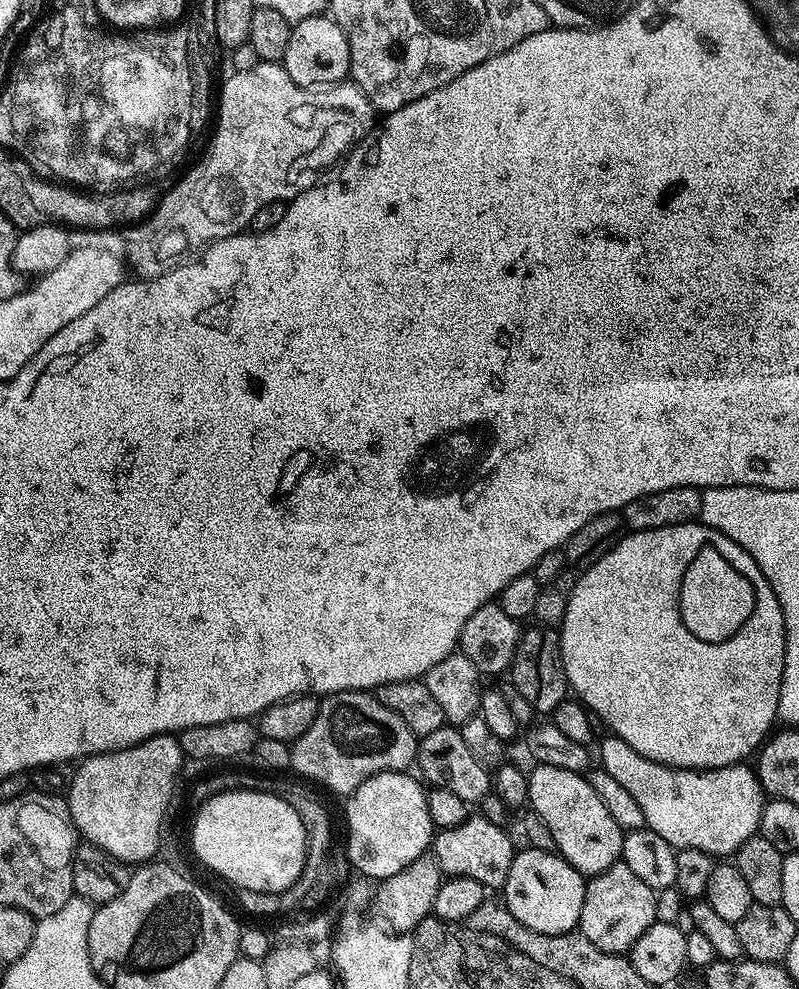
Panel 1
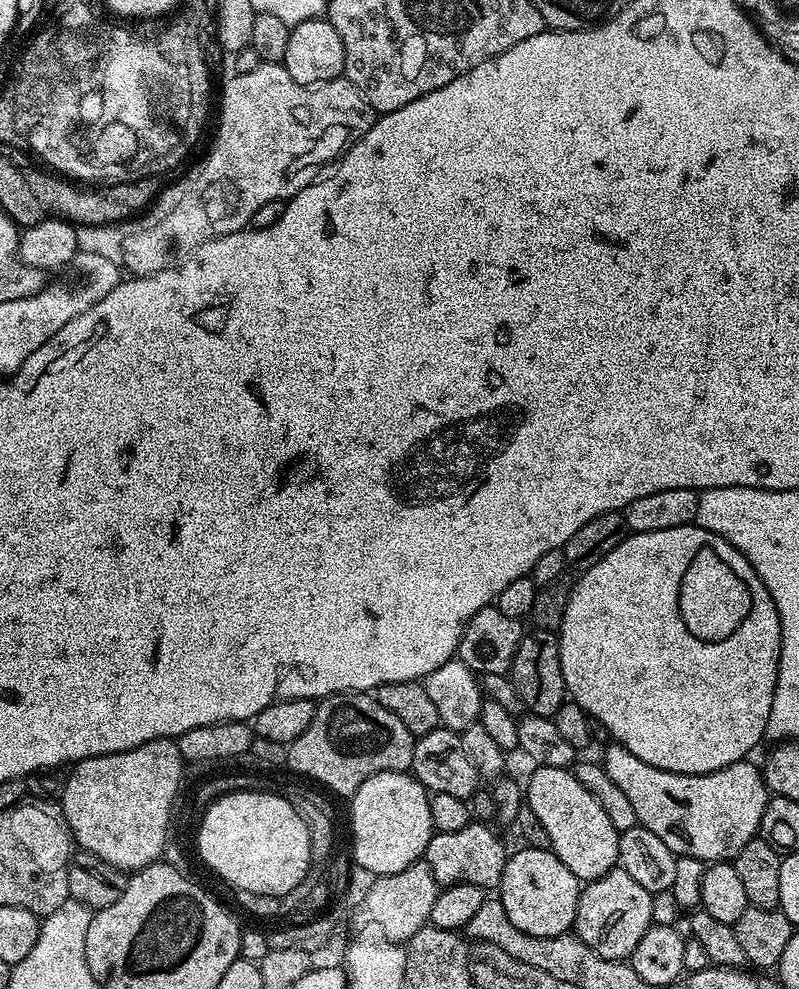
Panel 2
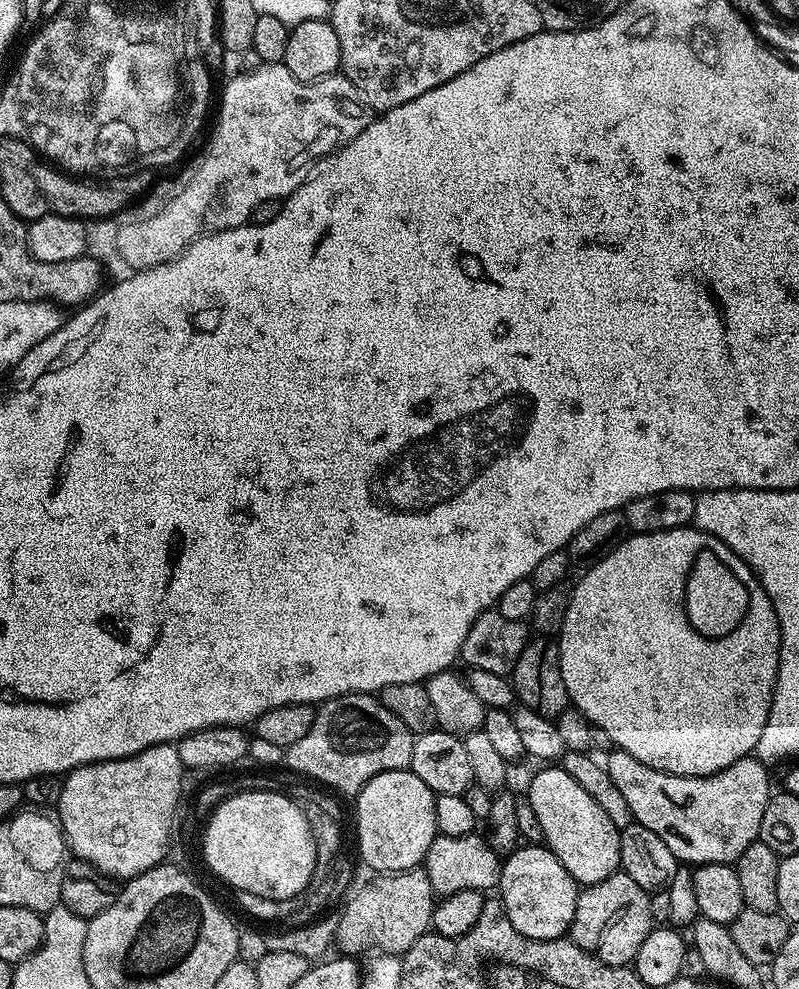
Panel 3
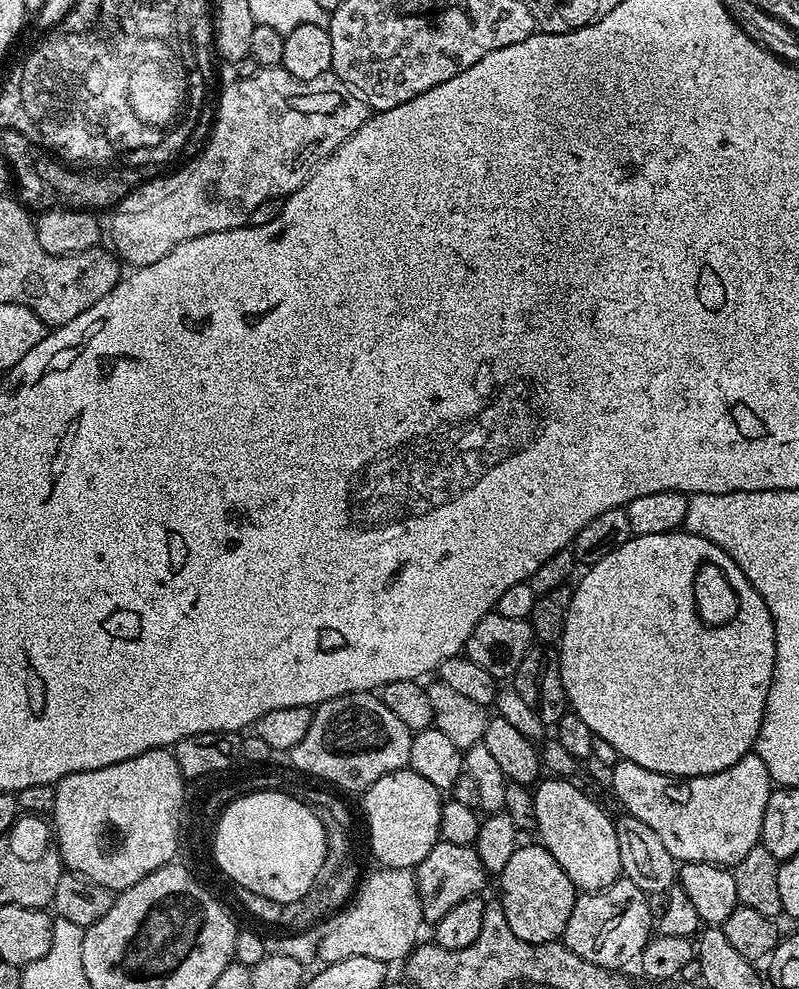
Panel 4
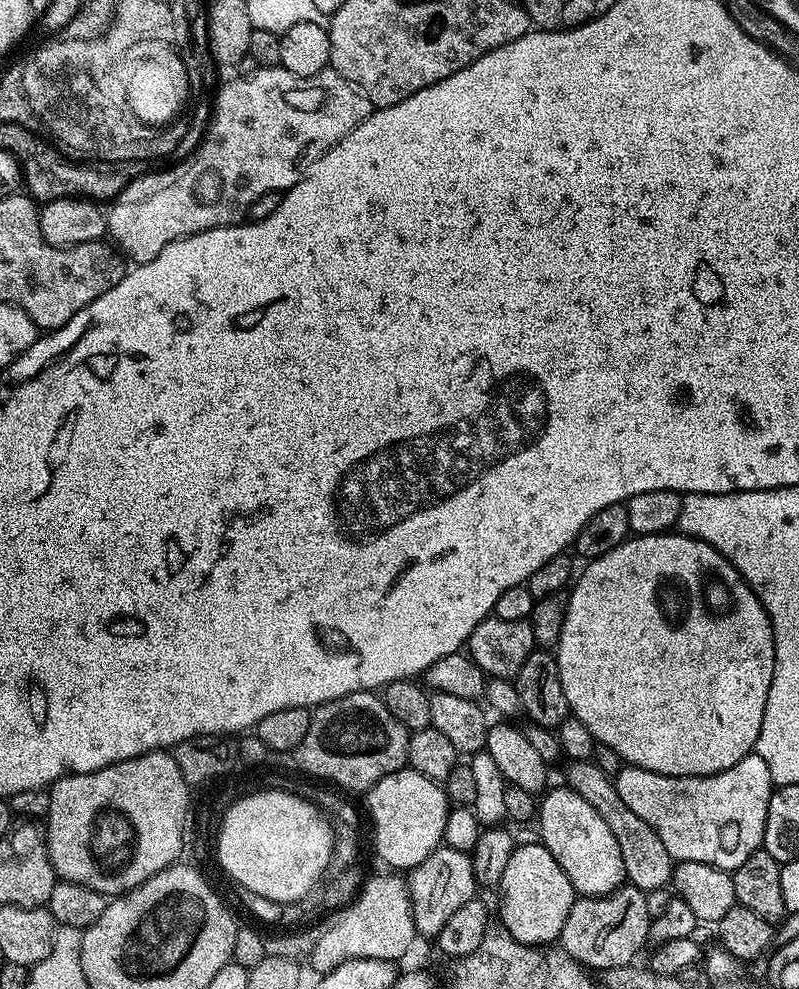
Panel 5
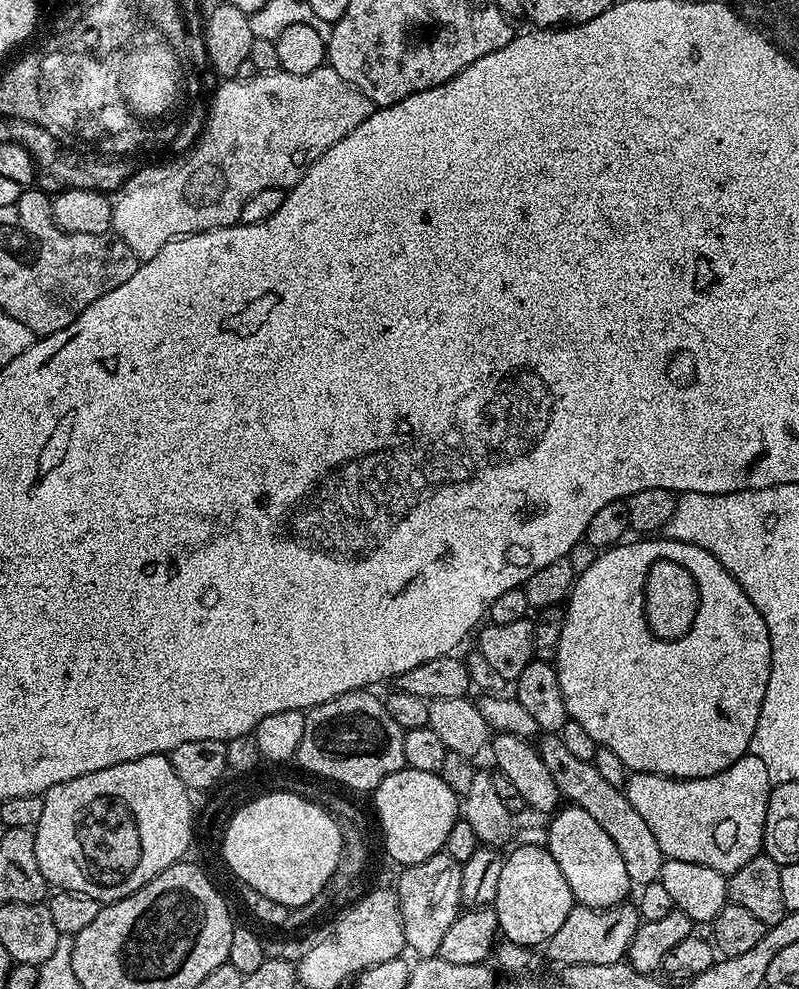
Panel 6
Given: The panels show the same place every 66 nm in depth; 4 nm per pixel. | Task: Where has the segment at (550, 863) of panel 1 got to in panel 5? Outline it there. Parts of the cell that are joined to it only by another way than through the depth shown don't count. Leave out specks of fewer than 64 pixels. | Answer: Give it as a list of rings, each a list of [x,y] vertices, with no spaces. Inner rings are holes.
[[[543,843],[513,847],[498,885],[499,892],[499,919],[504,928],[510,930],[518,942],[533,946],[548,946],[559,941],[566,914],[570,914],[572,903],[578,899],[570,878],[566,878],[566,870],[558,866],[554,854],[550,854]]]

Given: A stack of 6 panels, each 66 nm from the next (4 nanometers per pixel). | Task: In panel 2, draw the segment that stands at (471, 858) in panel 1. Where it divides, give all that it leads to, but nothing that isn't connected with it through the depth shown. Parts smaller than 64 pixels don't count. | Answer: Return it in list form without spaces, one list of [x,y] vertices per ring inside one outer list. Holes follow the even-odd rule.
[[[473,822],[462,830],[433,834],[423,859],[427,860],[437,885],[473,884],[486,890],[495,889],[499,885],[504,873],[505,844],[499,835],[495,836],[488,828],[487,823]]]

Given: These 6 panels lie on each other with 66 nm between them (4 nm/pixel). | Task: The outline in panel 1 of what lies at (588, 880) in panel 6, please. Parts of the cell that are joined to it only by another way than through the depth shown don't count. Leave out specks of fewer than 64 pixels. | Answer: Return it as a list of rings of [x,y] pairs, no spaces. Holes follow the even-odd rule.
[[[537,763],[535,767],[528,772],[528,804],[550,826],[556,852],[588,878],[617,863],[626,833],[610,818],[610,810],[606,810],[587,775],[549,764]]]

